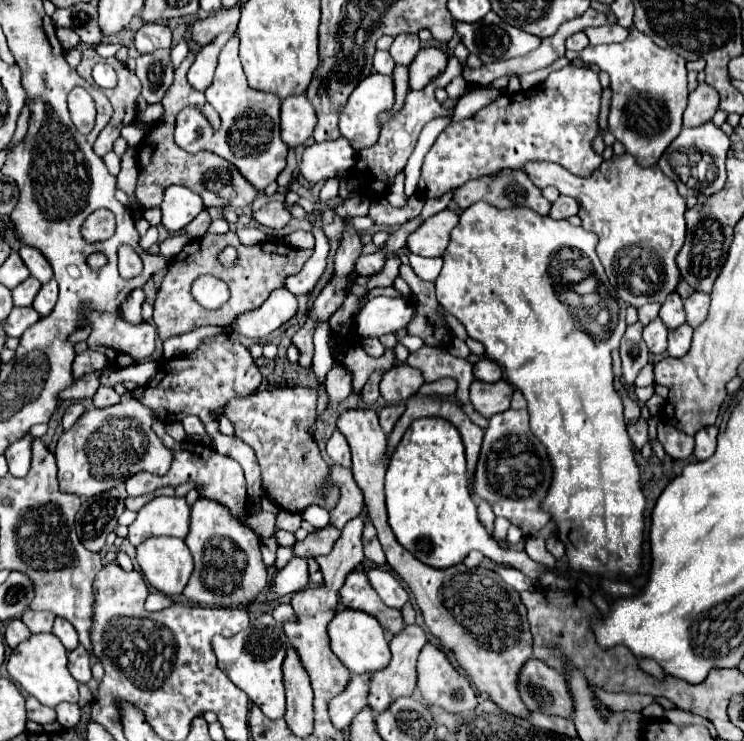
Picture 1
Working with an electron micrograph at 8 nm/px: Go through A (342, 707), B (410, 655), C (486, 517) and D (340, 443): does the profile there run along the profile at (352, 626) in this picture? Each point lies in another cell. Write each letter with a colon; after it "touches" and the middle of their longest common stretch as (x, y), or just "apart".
A: touches (362, 672)
B: touches (391, 656)
C: apart
D: apart

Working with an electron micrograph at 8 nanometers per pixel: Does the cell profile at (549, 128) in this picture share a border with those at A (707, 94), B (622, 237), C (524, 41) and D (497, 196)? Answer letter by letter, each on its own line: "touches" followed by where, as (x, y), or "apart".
A: apart
B: touches (565, 167)
C: apart
D: touches (487, 174)

